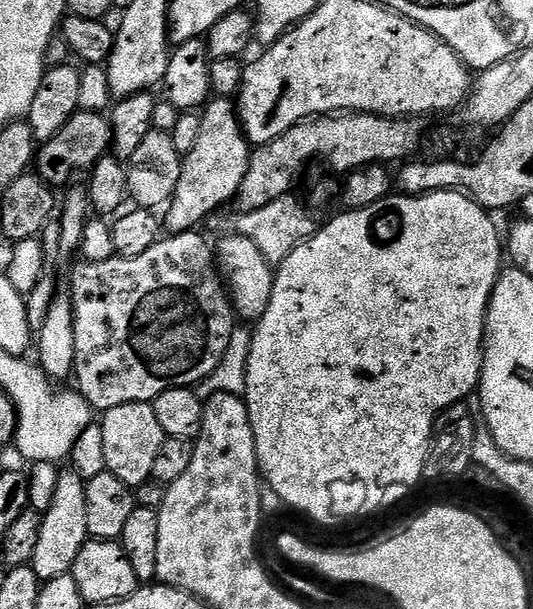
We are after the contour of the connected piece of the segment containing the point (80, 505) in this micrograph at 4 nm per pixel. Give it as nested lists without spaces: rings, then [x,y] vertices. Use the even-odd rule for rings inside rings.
[[[74,471],[67,472],[61,472],[57,476],[54,499],[42,514],[42,535],[38,535],[38,548],[34,550],[31,563],[32,570],[40,576],[41,582],[72,573],[76,568],[76,561],[90,540],[86,527],[86,482]]]

